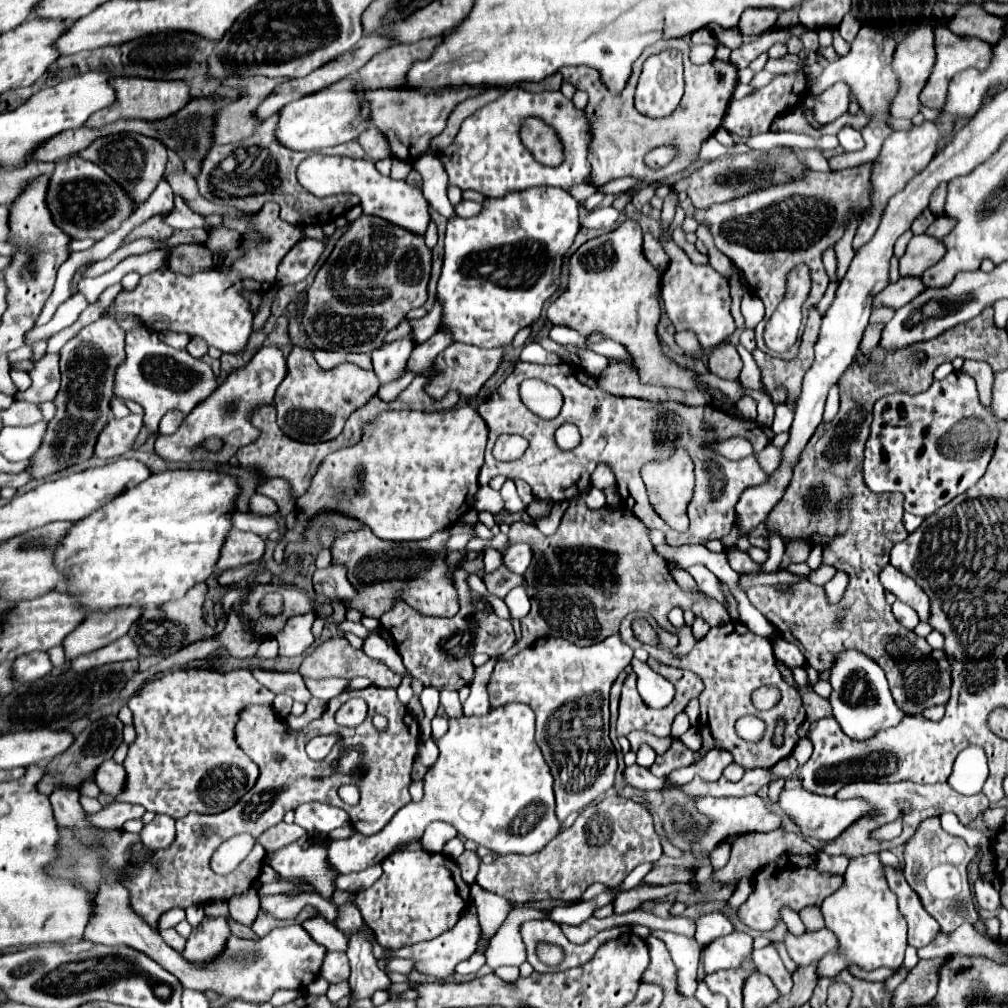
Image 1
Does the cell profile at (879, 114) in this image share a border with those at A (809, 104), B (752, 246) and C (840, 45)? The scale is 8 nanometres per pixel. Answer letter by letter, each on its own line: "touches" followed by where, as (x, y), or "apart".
A: touches (833, 85)
B: touches (852, 167)
C: touches (848, 52)

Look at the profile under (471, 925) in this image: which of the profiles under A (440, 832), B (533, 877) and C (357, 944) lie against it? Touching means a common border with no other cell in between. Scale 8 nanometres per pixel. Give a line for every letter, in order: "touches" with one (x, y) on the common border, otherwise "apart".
A: apart
B: apart
C: touches (371, 947)

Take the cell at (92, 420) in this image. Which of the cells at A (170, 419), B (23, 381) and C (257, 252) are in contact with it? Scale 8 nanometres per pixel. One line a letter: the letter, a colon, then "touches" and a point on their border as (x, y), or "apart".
A: apart
B: apart
C: touches (109, 317)

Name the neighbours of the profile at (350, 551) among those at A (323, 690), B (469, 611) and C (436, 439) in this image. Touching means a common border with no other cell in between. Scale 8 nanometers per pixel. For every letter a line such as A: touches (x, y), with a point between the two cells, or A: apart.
A: apart
B: touches (430, 615)
C: touches (402, 541)

